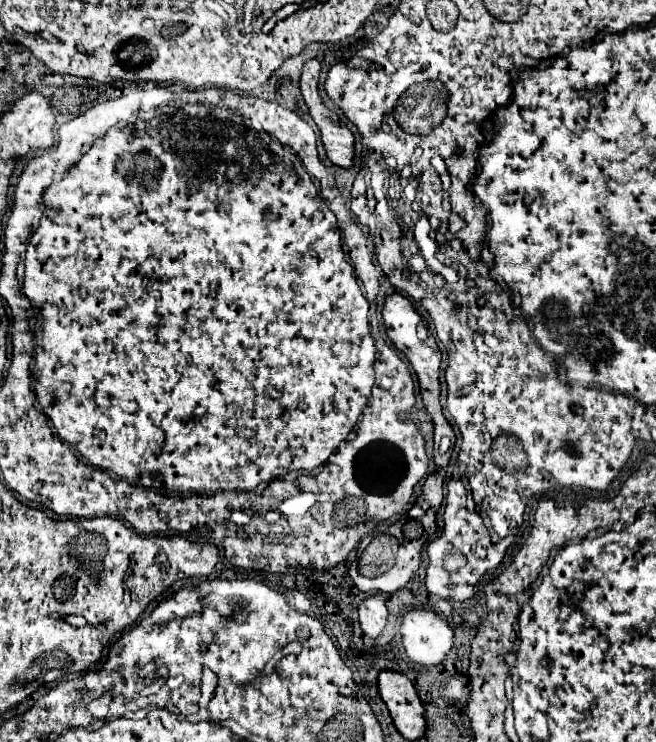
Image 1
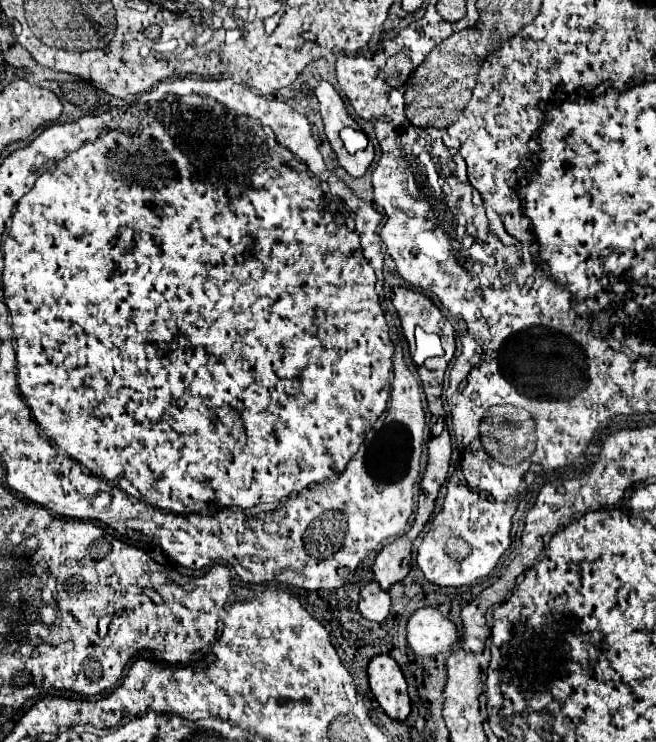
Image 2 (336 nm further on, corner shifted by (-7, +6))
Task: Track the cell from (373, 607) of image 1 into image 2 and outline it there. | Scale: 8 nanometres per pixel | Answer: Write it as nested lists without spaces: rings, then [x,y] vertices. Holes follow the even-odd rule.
[[[371,580],[363,590],[361,590],[361,600],[359,600],[359,612],[373,622],[383,622],[389,616],[391,608],[391,598],[389,594],[379,588],[375,580]]]

